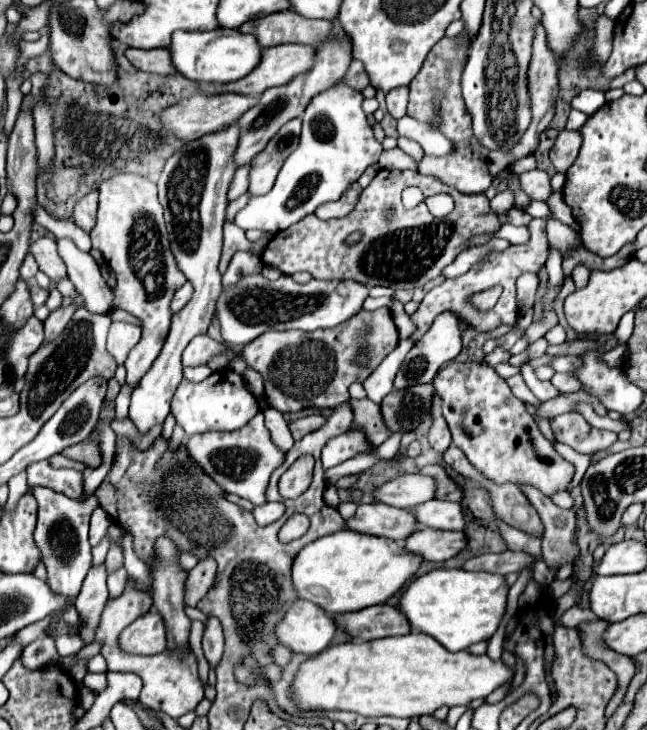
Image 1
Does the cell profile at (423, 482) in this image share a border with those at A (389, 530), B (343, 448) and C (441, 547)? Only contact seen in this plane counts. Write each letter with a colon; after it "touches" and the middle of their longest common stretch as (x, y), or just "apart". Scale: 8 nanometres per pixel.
A: touches (392, 505)
B: apart
C: apart

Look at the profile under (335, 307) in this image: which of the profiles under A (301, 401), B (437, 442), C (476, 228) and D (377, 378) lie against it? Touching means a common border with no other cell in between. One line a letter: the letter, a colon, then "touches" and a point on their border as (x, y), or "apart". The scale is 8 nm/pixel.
A: touches (302, 329)
B: apart
C: touches (342, 279)
D: apart

